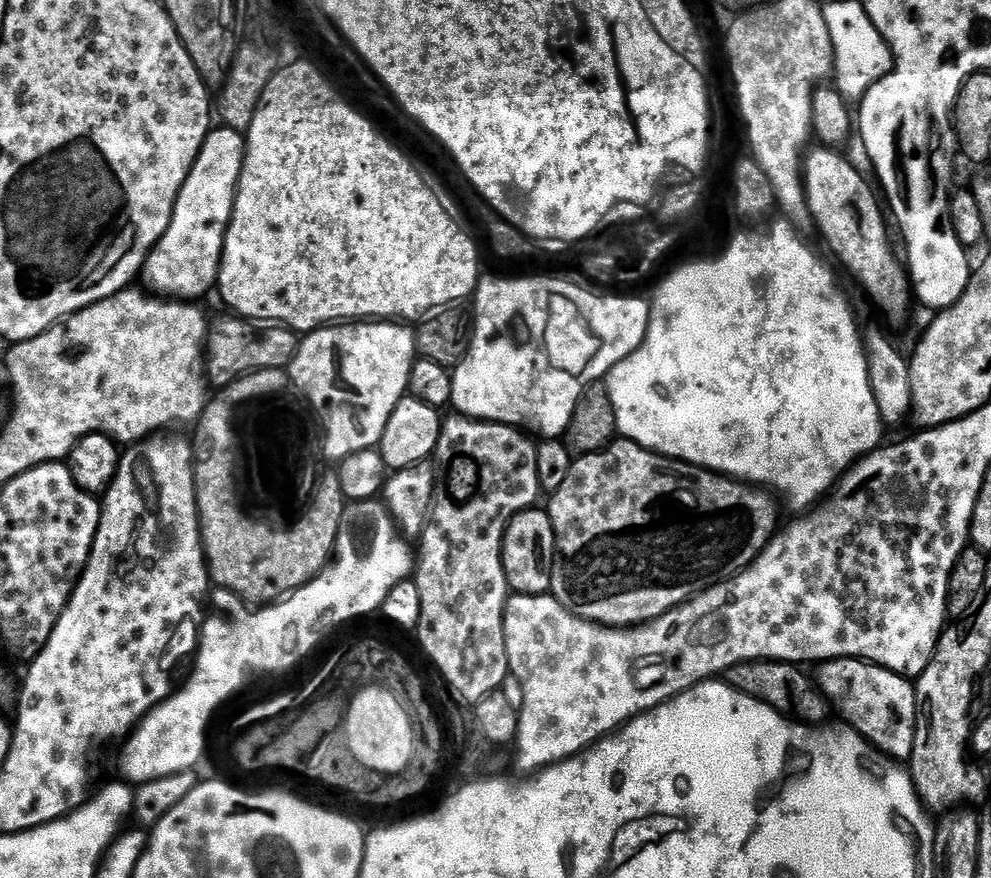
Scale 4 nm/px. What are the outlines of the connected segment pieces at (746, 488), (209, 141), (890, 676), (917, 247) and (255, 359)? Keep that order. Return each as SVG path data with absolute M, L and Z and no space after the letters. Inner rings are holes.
M623 438L617 439L615 442L609 444L607 448L603 448L600 452L591 452L588 456L581 456L573 459L572 469L566 474L566 482L562 482L562 486L558 486L558 490L551 493L549 500L552 501L546 505L546 511L552 520L554 534L556 535L556 554L552 562L551 595L555 596L556 600L563 608L570 610L576 616L580 616L584 620L592 620L595 624L603 624L609 628L627 628L638 624L647 624L650 620L657 620L662 614L666 614L670 609L675 608L676 605L683 604L684 601L692 599L696 593L703 592L705 588L713 588L715 584L719 584L721 580L729 579L730 574L735 574L755 562L760 551L767 546L769 540L772 539L778 528L778 525L776 525L776 504L771 498L773 499L767 491L761 490L759 487L753 486L747 482L733 480L732 477L725 476L719 472L709 472L707 468L700 468L696 464L687 464L685 460L675 460L669 456L663 456L662 454L653 452L651 448L644 448L640 444L636 444L633 440L626 440Z
M216 126L209 131L202 142L198 158L181 186L176 205L170 218L166 234L148 254L142 269L142 280L153 288L151 291L160 298L171 298L176 302L196 302L199 296L215 289L220 274L220 256L224 252L224 235L228 233L228 223L232 221L232 207L236 201L236 187L240 181L240 171L244 165L244 146L246 140L239 131L225 126Z
M825 660L819 665L818 687L824 699L857 737L873 744L897 762L911 761L916 729L916 689L907 676L899 676L866 660Z
M896 202L891 205L900 228L904 231L904 244L908 247L906 268L910 273L914 296L928 308L943 310L954 306L958 298L968 289L974 271L973 265L968 265L965 245L960 243L956 227L952 224L952 213L940 204L934 202L917 204L914 202Z
M227 314L211 325L206 336L206 352L212 355L212 368L220 376L239 378L265 368L287 369L298 347L297 333L283 326L257 326L235 314Z

